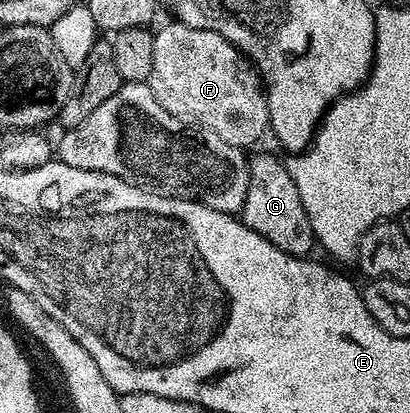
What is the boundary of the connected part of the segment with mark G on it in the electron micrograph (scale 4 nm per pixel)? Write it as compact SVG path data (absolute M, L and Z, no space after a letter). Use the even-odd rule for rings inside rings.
M258 153L249 158L249 163L248 195L240 220L256 231L256 235L264 235L268 243L280 247L280 251L293 257L306 257L309 249L316 245L314 232L308 223L308 211L304 211L304 203L300 203L300 191L296 191L296 183L292 175L288 175L285 160L270 153Z

